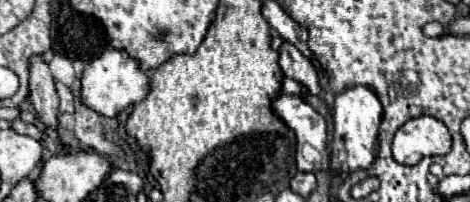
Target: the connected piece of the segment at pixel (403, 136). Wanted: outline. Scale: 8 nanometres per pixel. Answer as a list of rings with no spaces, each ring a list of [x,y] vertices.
[[[419,116],[397,130],[391,149],[399,164],[413,166],[425,156],[447,154],[451,150],[451,134],[437,118]]]

